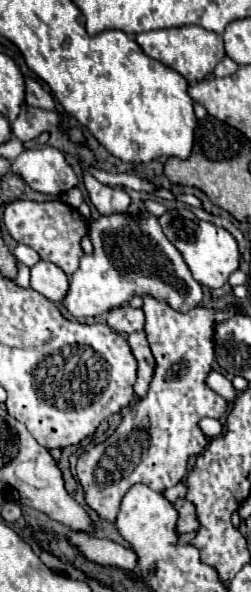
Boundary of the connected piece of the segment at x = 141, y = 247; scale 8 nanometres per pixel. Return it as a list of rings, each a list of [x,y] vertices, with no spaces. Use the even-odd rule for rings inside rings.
[[[153,213],[101,215],[89,225],[89,239],[93,243],[93,253],[81,257],[81,265],[71,275],[71,287],[63,301],[73,317],[95,317],[127,305],[135,295],[151,295],[181,313],[187,313],[201,303],[201,285],[193,279],[183,255],[163,235]]]

